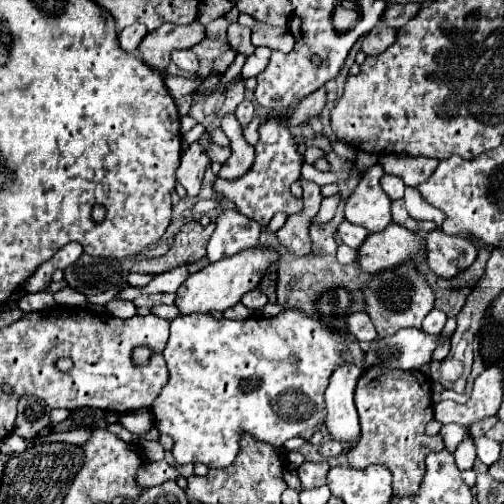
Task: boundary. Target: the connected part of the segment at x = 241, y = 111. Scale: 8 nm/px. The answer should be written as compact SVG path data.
M243 100L243 102L237 106L237 110L235 110L235 116L237 116L237 120L239 120L243 126L247 126L247 124L253 120L253 114L255 114L255 106L253 106L253 102L249 102L249 100Z

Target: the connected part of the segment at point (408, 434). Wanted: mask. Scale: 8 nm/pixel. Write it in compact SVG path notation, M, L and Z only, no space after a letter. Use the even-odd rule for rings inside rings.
M371 366L365 370L355 388L355 406L361 418L361 440L347 454L353 468L385 464L393 472L393 494L411 496L419 488L425 474L425 456L443 450L441 436L427 436L425 426L433 420L431 378L421 370L385 370ZM421 374L421 380L417 376Z

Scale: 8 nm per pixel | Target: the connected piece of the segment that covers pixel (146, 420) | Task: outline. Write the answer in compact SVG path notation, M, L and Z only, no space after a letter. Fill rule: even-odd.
M141 408L121 416L121 424L133 434L145 434L153 426L153 414L149 408Z

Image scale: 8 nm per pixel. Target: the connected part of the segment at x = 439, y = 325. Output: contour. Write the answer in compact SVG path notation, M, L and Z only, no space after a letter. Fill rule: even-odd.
M433 308L433 310L427 314L427 318L423 320L423 326L421 326L421 328L423 328L425 332L429 332L429 334L439 334L439 332L445 328L445 322L447 322L445 312Z

